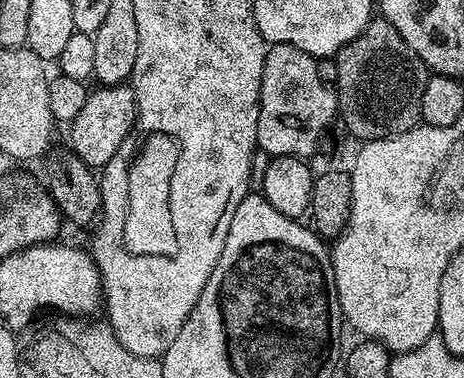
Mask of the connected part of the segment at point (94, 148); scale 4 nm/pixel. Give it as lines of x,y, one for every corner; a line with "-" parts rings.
129,85
99,86
97,90
87,94
84,109
80,109
78,116
68,124
68,147
76,157
80,157
80,161
92,168
101,169
108,161
112,161
112,157
116,157
116,149
124,145
124,137
128,137
134,127
134,118
138,116
138,106
134,100
134,89

